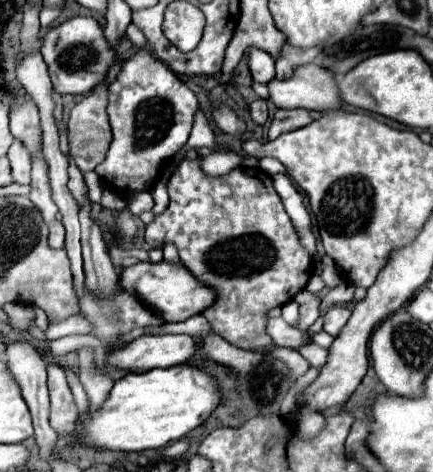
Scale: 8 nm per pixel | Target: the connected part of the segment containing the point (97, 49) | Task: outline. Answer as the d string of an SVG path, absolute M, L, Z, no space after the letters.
M85 16L69 18L59 26L51 28L43 36L41 54L45 64L49 66L53 88L59 94L87 94L95 84L99 84L105 78L105 74L115 62L115 54L105 42L103 28L93 18Z

